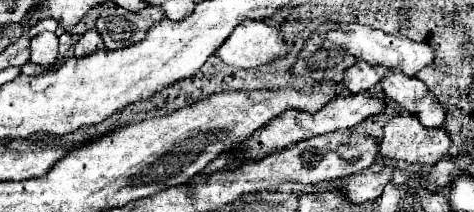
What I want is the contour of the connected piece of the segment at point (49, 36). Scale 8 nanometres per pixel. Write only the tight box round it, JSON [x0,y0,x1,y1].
[30,33,58,65]

